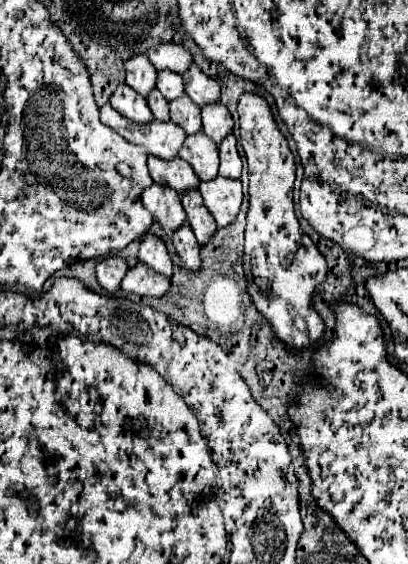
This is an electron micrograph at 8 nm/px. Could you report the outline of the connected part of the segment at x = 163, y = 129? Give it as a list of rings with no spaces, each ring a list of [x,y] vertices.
[[[105,104],[101,108],[101,122],[117,130],[131,144],[145,146],[149,154],[163,160],[177,158],[177,152],[183,146],[183,140],[187,138],[183,128],[173,122],[153,120],[149,124],[135,124],[121,116],[117,110],[113,110],[111,104]]]

